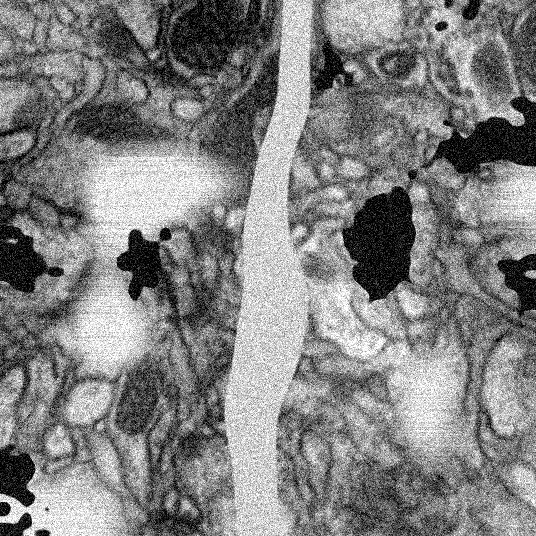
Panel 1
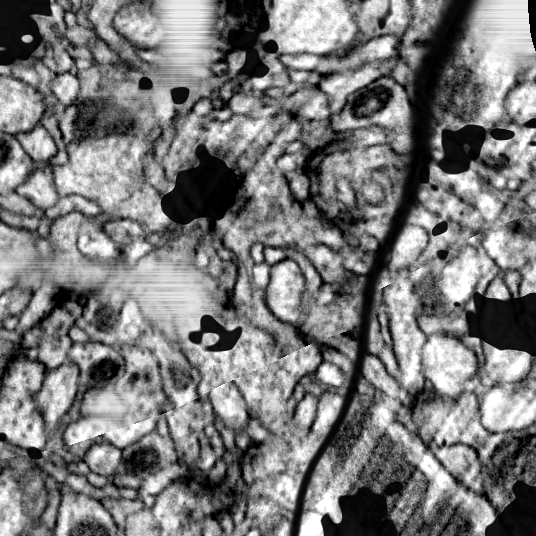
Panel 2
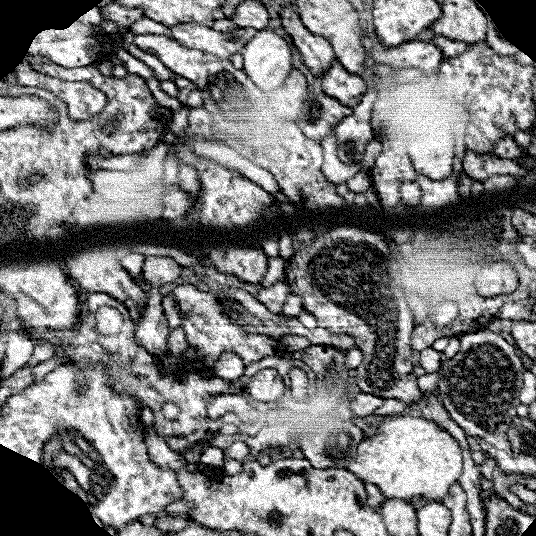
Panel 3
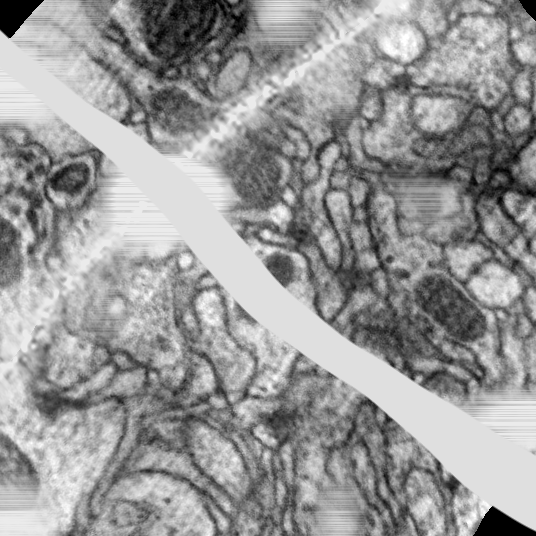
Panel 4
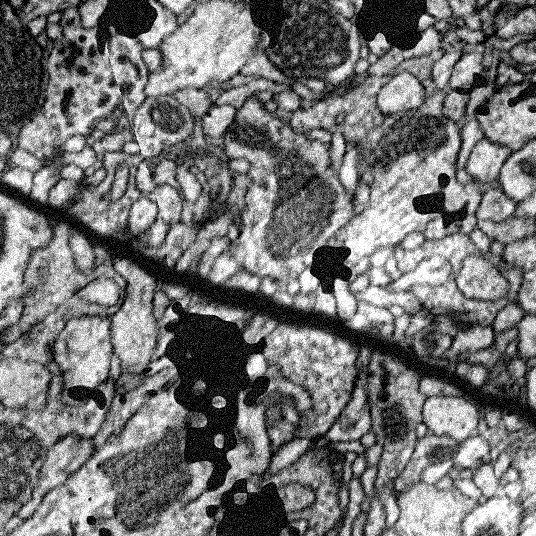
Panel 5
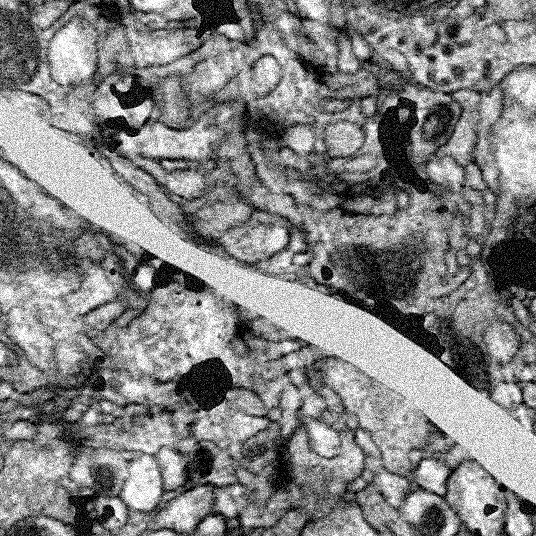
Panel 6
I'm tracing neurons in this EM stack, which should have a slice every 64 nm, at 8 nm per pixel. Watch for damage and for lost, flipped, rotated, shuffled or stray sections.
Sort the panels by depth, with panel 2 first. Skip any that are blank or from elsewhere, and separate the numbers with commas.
2, 6, 5, 3, 1, 4

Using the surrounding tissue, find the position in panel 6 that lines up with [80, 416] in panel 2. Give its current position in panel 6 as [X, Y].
[163, 492]

